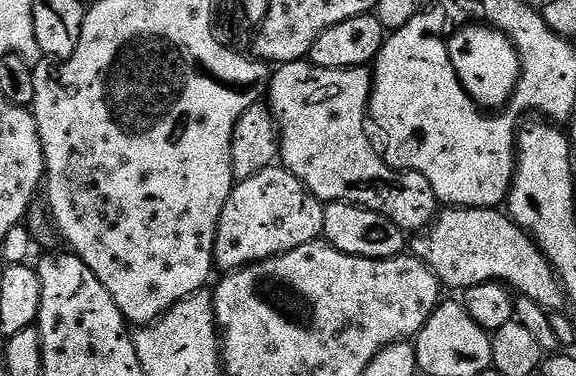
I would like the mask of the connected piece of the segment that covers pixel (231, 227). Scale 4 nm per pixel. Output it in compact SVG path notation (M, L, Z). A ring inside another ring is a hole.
M281 165L241 180L224 205L216 229L214 261L223 272L249 267L300 245L315 242L324 229L324 204L294 174Z

